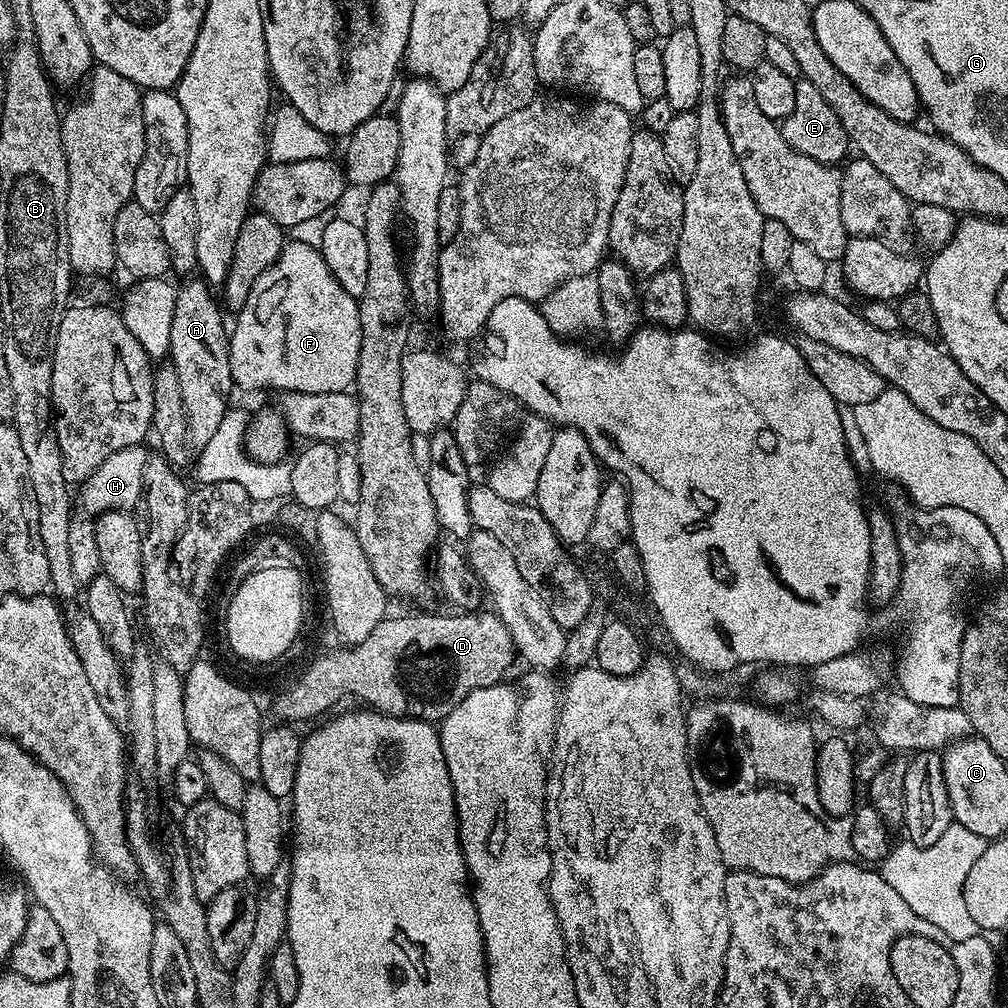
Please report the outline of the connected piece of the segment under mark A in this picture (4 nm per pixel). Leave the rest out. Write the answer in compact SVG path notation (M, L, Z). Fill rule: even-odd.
M200 278L185 280L188 281L176 289L169 353L170 362L174 370L178 370L178 382L182 386L188 442L193 449L199 450L206 446L206 442L210 442L210 437L217 432L230 407L228 391L234 388L228 361L230 332L226 324L224 328L225 313L217 297L216 300L212 297L213 289Z

